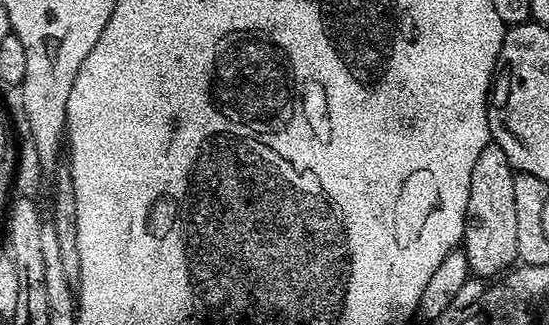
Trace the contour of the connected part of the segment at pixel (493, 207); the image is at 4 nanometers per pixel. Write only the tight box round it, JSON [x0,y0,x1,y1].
[461,142,517,277]

